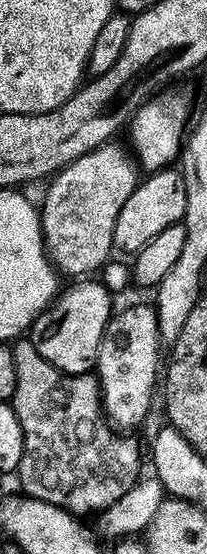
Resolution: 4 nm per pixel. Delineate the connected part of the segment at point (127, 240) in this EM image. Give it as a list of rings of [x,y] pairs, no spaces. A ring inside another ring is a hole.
[[[171,172],[142,182],[127,193],[124,204],[120,208],[120,216],[116,216],[113,249],[119,255],[129,256],[140,252],[148,240],[156,240],[156,236],[164,236],[164,232],[183,225],[185,216],[185,184],[177,173]]]

